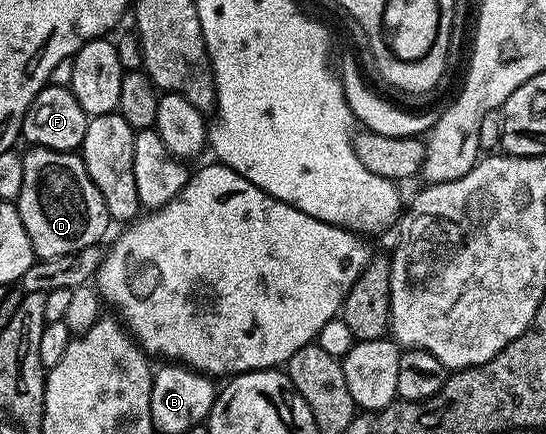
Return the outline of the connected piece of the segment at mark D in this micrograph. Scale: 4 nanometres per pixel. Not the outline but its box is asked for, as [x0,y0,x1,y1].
[16,146,112,258]

